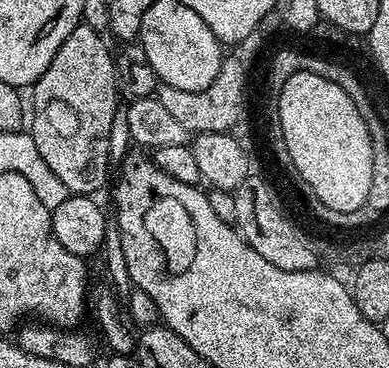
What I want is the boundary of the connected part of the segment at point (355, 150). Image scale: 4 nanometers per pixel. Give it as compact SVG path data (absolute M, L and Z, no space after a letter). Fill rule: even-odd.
M308 71L296 72L285 81L278 97L279 121L283 139L288 147L292 164L299 170L300 179L312 187L312 193L333 211L348 213L366 206L368 187L372 180L372 141L364 118L356 111L351 97L340 85L325 80Z

